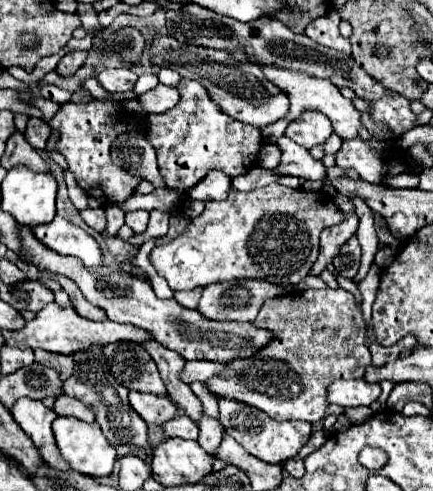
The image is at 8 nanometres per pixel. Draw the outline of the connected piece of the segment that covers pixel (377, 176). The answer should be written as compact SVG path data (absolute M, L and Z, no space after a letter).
M353 139L353 141L343 141L343 147L335 155L335 165L343 169L355 169L361 179L369 183L381 183L383 181L383 165L387 159L379 157L377 153L371 151L371 145Z

